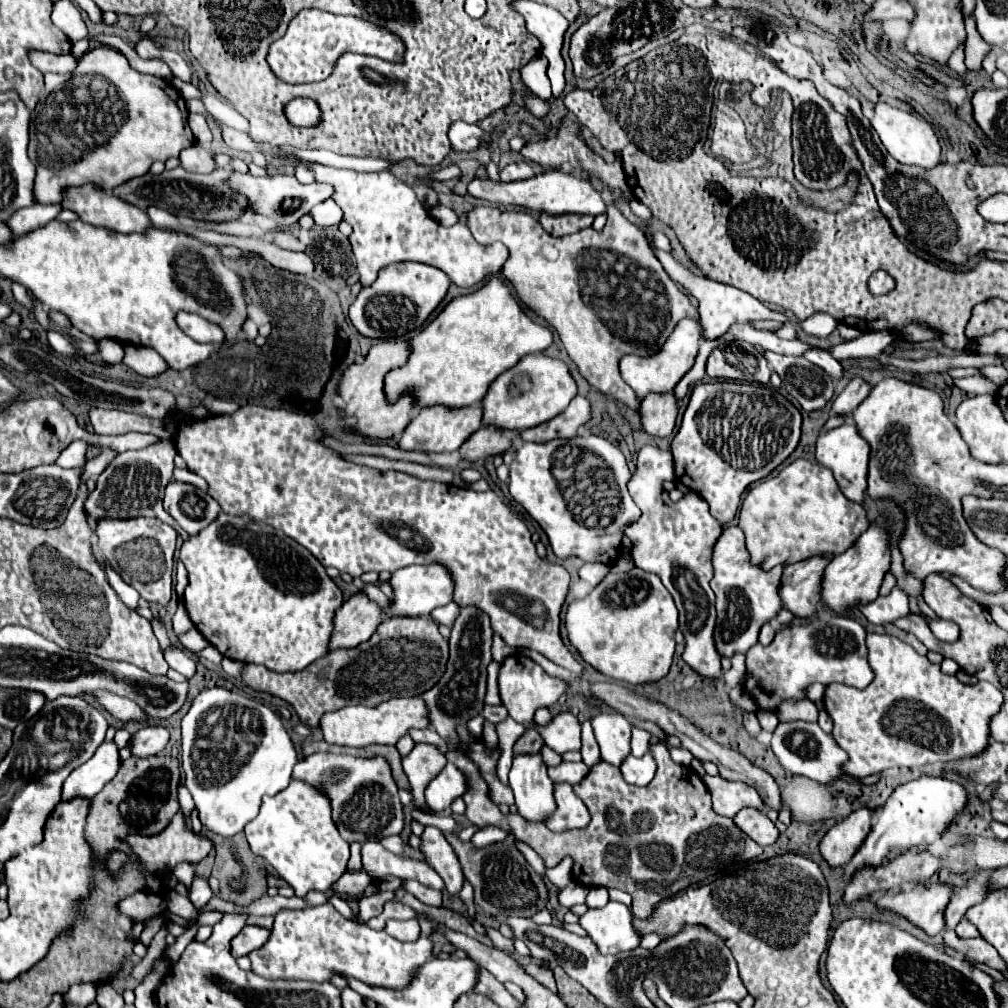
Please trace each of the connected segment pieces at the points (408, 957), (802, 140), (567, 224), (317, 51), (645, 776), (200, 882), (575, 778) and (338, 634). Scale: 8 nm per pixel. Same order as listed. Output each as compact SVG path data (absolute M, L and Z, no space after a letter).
M325 902L315 908L279 912L267 944L251 952L249 958L253 962L253 972L267 980L285 978L323 982L339 972L359 978L369 986L405 988L415 972L433 958L433 942L423 936L417 942L401 942L387 932L377 932L367 924L343 918L329 902Z
M793 112L793 144L795 176L807 188L833 190L845 184L849 172L855 172L855 168L847 168L847 156L843 156L839 140L831 136L831 112Z
M547 212L541 214L541 226L545 232L551 236L563 236L563 234L575 234L587 226L593 224L591 216L581 216L581 214L563 214L563 216L551 216Z
M301 10L291 22L279 40L275 40L269 48L267 62L275 76L283 82L317 82L325 80L337 62L337 58L345 52L369 54L389 62L403 60L405 46L403 42L387 32L385 28L377 28L367 20L359 20L355 16L335 16L323 10Z
M647 752L643 758L635 758L635 756L627 756L625 762L621 764L621 772L625 776L625 780L641 780L641 782L651 782L655 776L657 764L653 760L653 756Z
M195 878L193 884L191 884L189 900L191 900L195 906L205 906L211 896L213 896L213 892L211 892L211 888L209 888L209 880L207 880L207 878Z
M561 762L557 768L549 768L549 776L553 782L569 782L577 784L589 768L583 762Z
M353 594L335 614L335 630L331 636L331 650L351 648L369 640L375 628L383 622L383 610L367 594Z

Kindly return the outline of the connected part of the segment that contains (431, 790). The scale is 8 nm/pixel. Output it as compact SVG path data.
M447 764L425 788L425 800L433 812L443 812L453 804L455 798L461 798L467 790L469 786L465 774L457 766Z

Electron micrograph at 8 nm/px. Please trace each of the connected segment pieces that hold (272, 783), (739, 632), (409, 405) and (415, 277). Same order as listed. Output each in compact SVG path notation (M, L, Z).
M219 686L203 690L185 714L181 730L185 786L193 794L201 824L221 836L241 832L257 816L263 796L275 796L289 786L293 766L299 762L299 750L281 714L243 692Z
M727 524L713 548L713 568L715 576L711 580L711 588L717 596L715 644L721 656L731 658L735 652L747 652L753 644L757 644L761 626L773 620L783 608L779 596L783 566L763 570L761 566L751 564L743 530L737 528L737 524Z
M385 340L375 346L379 348L369 350L367 364L353 364L343 374L343 380L339 384L341 398L347 402L347 408L343 408L343 412L345 416L357 418L357 426L353 428L355 434L369 436L369 438L395 438L411 422L411 412L415 410L417 404L415 404L415 398L409 394L399 396L401 400L389 402L383 392L383 380L385 380L385 374L391 372L391 368L399 368L407 362L407 356L411 354L411 342L409 340L399 340L399 342Z
M419 262L391 264L379 270L379 276L371 286L361 288L355 302L349 306L349 318L353 326L369 338L405 336L407 332L419 328L427 320L427 316L439 306L439 302L447 294L449 284L451 280L439 268L425 266Z

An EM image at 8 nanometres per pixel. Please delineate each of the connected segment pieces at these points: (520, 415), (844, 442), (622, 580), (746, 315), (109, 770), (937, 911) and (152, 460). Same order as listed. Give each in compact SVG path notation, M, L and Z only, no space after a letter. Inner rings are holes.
M529 354L521 358L517 366L503 372L495 384L491 384L487 396L483 398L483 426L495 424L509 430L533 428L563 412L575 394L577 384L565 362L545 354Z
M845 422L839 428L827 430L819 436L817 440L817 462L827 466L833 476L839 480L839 486L843 490L843 494L853 500L853 502L863 502L863 494L867 490L867 466L869 466L869 444L867 440L863 440L863 436L859 436L859 430L855 428L853 422Z
M633 568L627 574L617 574L617 572L607 574L605 580L589 596L569 604L565 618L567 618L567 632L571 644L577 648L581 658L587 664L595 666L599 672L629 684L655 682L669 672L675 652L675 632L679 628L677 608L671 594L667 592L659 576L655 576L653 572Z
M645 228L643 232L645 232L647 242L649 242L649 246L653 248L655 256L659 258L659 262L661 262L663 268L665 268L665 272L669 274L669 278L671 278L673 282L681 284L681 286L687 290L687 294L691 294L691 296L697 298L705 338L719 338L719 336L723 336L733 324L749 324L749 322L755 322L755 320L775 320L775 322L781 322L781 324L793 324L793 326L797 326L797 322L791 322L785 314L767 308L763 302L759 302L759 300L753 298L751 294L747 294L747 292L735 288L735 286L729 286L729 284L715 282L715 280L709 280L709 278L705 278L705 276L693 274L689 268L685 268L683 264L679 264L677 260L673 260L671 254L667 254L667 252L663 252L663 250L657 250L657 248L653 246L653 234L649 232L649 228Z
M113 740L103 742L91 760L75 768L63 784L63 800L71 798L93 798L99 790L111 782L121 766L119 748Z
M917 884L875 902L879 908L893 910L923 928L929 936L935 936L943 930L943 904L951 900L951 892L951 884Z
M157 440L155 444L135 450L135 452L123 452L117 454L111 464L101 472L97 480L97 488L89 494L85 502L85 510L95 518L135 518L135 516L153 516L167 524L171 524L183 540L187 540L187 532L183 532L179 526L175 526L175 520L167 516L163 510L163 490L167 482L173 476L173 458L175 458L175 446L171 440Z

